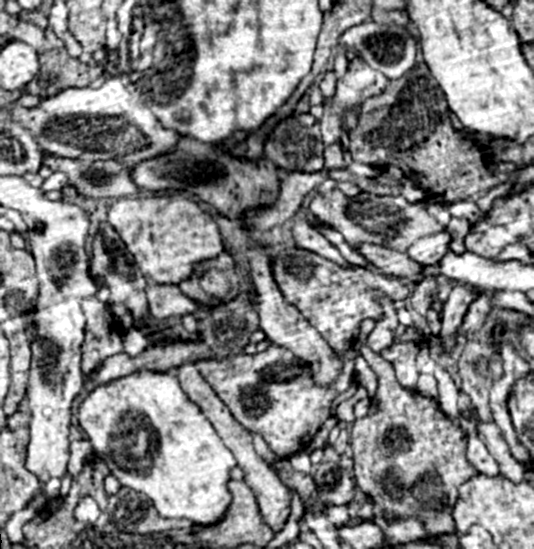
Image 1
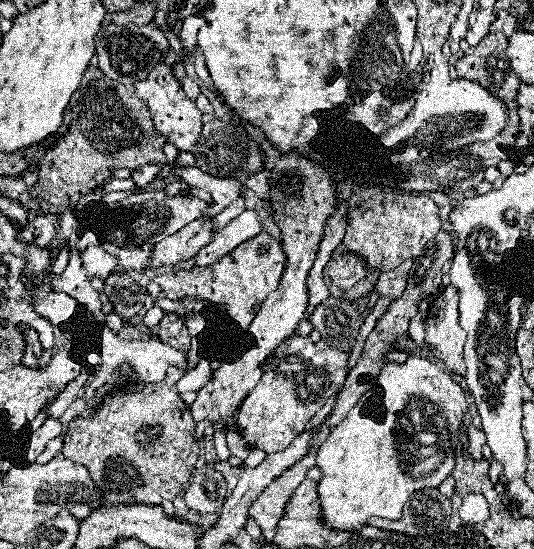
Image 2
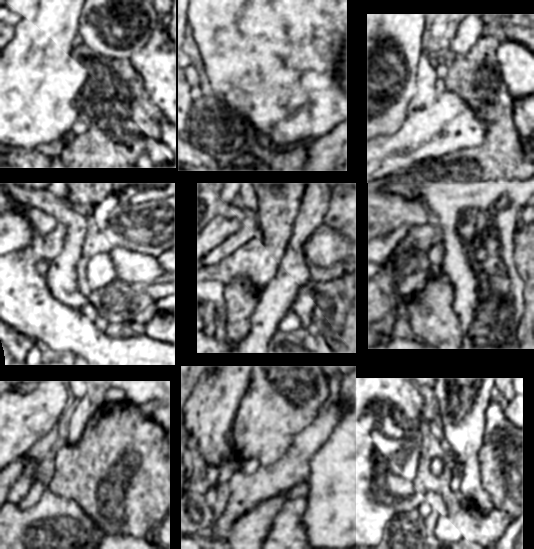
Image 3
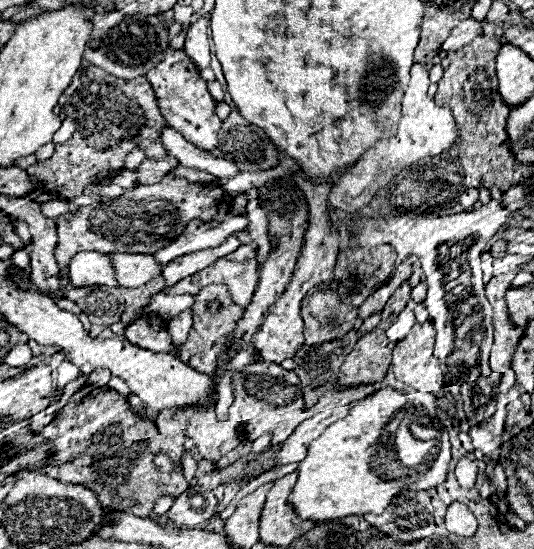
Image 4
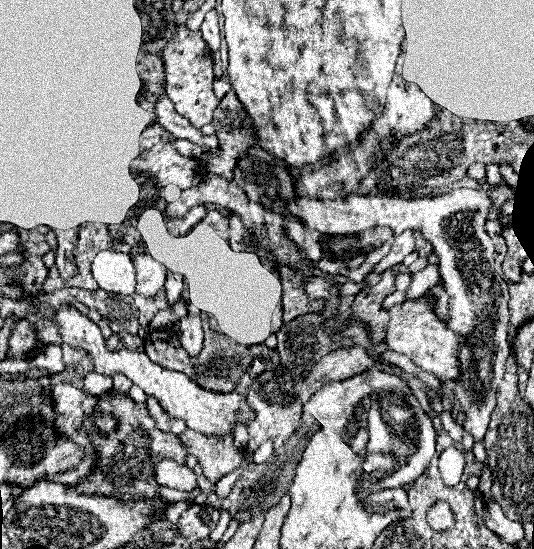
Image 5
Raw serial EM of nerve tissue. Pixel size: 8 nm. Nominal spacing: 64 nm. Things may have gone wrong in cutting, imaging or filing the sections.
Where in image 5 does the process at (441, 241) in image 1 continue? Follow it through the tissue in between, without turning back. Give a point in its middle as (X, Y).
(150, 273)

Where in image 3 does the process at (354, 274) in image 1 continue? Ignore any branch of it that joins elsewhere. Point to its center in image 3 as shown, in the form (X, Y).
(257, 262)

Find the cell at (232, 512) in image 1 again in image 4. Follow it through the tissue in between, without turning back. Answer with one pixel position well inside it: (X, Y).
(279, 525)

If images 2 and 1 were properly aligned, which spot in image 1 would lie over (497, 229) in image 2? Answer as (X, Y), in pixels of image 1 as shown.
(50, 238)

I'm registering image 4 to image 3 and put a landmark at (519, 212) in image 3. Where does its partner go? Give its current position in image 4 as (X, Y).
(488, 248)

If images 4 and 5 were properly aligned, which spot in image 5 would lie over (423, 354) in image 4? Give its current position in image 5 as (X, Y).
(430, 326)

